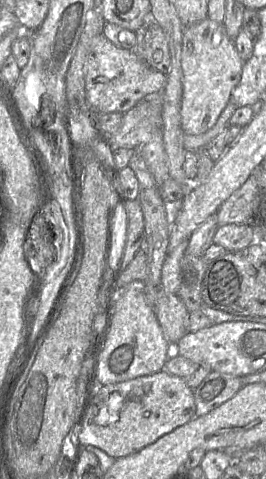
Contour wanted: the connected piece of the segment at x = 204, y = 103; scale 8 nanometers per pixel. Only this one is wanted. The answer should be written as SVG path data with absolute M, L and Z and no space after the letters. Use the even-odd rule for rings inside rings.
M207 17L184 28L181 55L183 96L180 110L184 134L200 135L216 124L241 78L243 64L235 42L227 35L223 23Z

